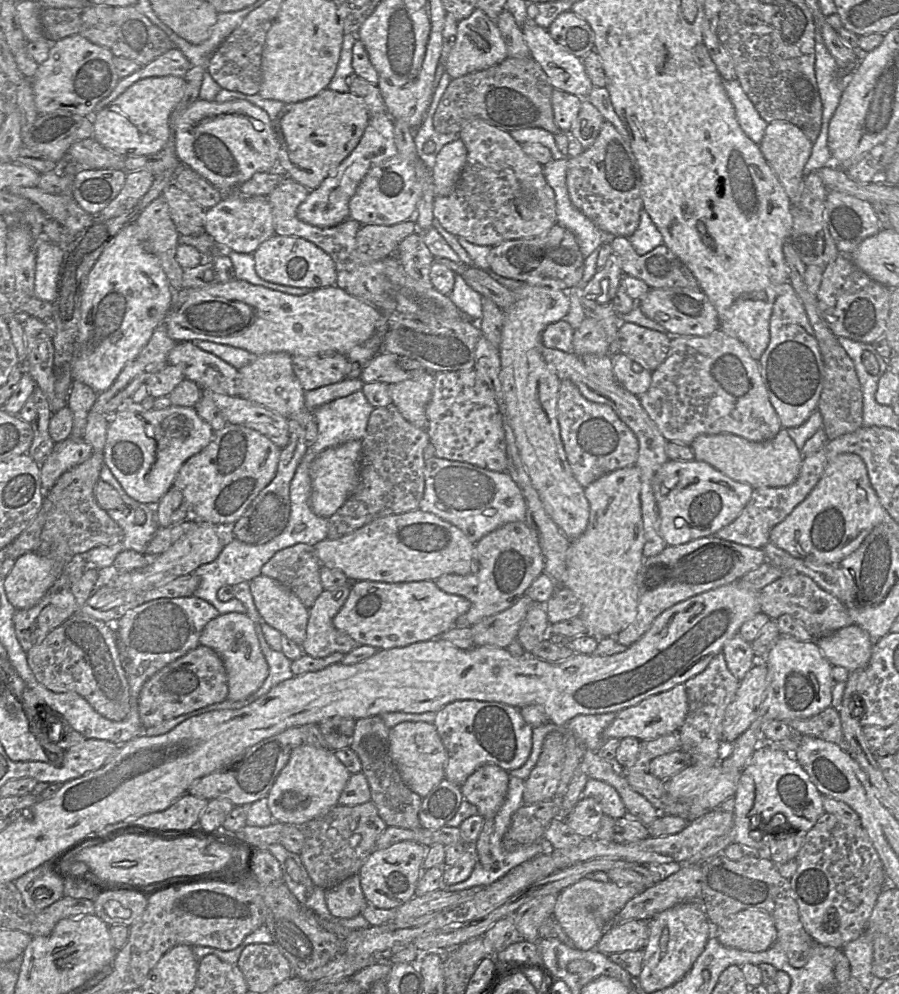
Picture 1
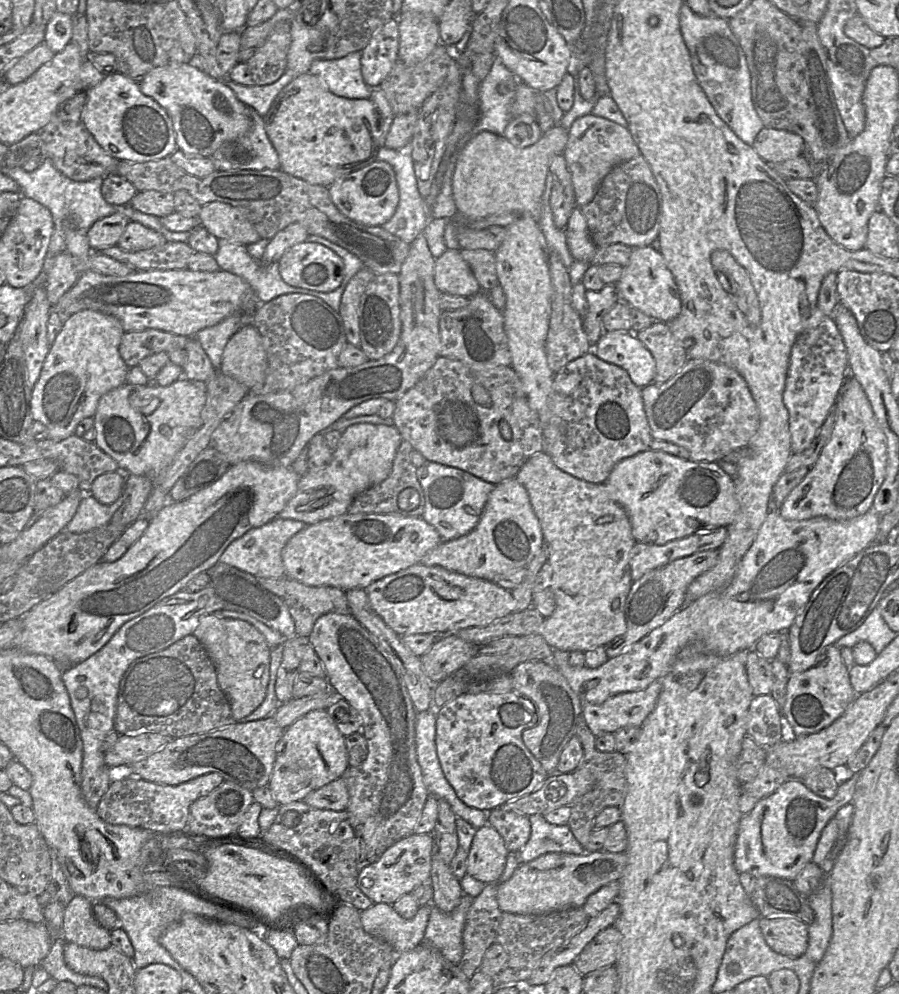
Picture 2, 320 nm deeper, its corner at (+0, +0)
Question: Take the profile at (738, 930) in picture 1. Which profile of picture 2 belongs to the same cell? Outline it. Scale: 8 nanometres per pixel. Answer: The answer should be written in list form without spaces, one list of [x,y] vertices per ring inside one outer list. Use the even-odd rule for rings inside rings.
[[[760,917],[759,927],[768,946],[775,952],[797,958],[808,947],[808,924],[793,917]]]

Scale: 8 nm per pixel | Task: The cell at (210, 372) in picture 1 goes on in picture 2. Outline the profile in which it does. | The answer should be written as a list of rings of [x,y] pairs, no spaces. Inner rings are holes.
[[[158,329],[125,332],[119,344],[119,353],[130,368],[138,366],[145,357],[174,349],[184,349],[189,338]]]

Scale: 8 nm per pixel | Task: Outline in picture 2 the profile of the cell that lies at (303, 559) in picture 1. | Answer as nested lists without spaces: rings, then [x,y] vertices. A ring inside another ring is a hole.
[[[286,578],[286,594],[283,601],[295,623],[296,636],[308,639],[315,622],[327,613],[351,614],[346,591],[330,586],[307,586],[299,581]]]

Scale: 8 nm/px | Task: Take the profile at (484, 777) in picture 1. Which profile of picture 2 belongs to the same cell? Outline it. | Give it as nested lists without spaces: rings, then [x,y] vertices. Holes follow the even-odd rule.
[[[492,809],[487,813],[487,824],[499,833],[510,853],[517,854],[530,838],[529,817],[517,812]]]

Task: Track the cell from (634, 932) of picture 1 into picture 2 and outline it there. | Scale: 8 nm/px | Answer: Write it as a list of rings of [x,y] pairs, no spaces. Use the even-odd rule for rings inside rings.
[[[614,926],[602,930],[584,947],[574,960],[573,966],[582,976],[601,968],[615,966],[620,941],[621,935]]]

